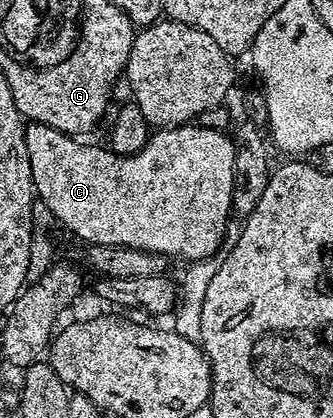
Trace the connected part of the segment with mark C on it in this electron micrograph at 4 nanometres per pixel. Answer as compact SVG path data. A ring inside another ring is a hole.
M196 124L184 126L167 126L157 128L150 133L147 144L134 154L117 154L114 150L101 146L88 146L85 140L59 132L50 126L26 125L25 139L27 140L27 156L31 160L31 176L36 197L53 213L54 219L61 222L73 234L78 234L85 244L95 246L126 246L135 250L145 250L148 254L156 254L169 258L185 258L186 263L199 262L210 258L221 249L221 241L225 239L225 227L230 225L233 192L233 173L236 170L236 152L234 139L225 130L212 130Z

